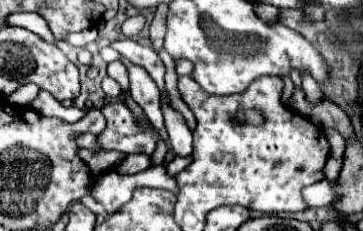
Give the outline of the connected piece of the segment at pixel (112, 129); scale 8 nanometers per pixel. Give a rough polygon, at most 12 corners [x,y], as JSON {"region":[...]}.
{"region":[[125,103],[101,109],[101,149],[153,153],[157,131],[143,131]]}

